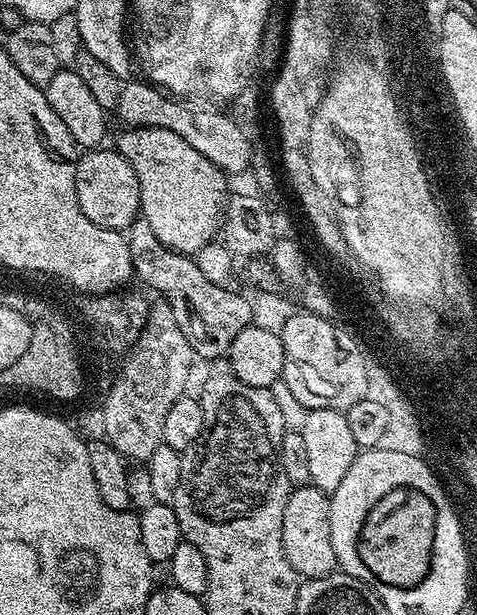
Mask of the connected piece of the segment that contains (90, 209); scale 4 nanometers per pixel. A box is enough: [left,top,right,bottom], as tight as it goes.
[75,148,141,231]

